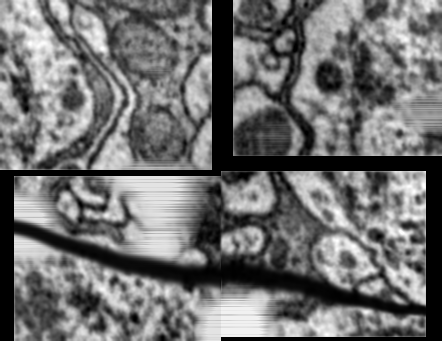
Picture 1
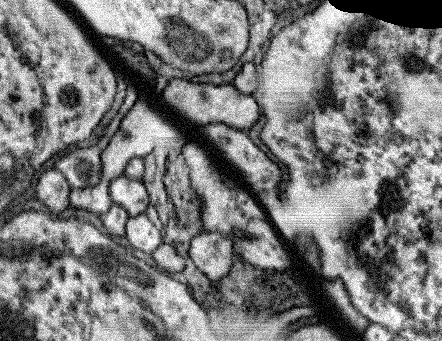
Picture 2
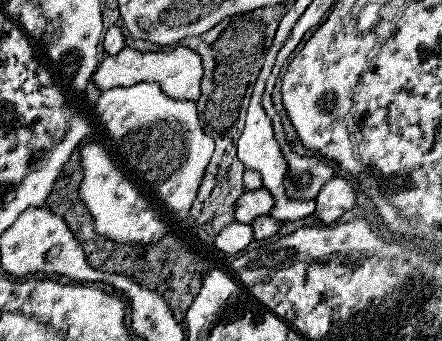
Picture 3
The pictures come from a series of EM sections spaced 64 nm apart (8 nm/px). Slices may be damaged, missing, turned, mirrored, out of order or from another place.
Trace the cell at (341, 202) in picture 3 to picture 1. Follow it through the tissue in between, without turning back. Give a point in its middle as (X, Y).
(67, 205)

